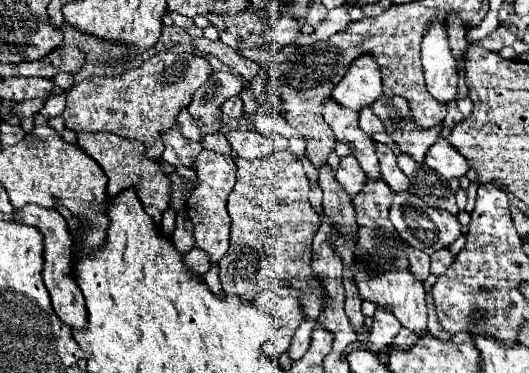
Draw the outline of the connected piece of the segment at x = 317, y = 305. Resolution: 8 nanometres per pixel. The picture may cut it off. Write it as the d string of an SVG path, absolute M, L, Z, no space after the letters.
M274 151L254 161L234 157L236 185L228 197L232 217L230 249L220 259L220 283L226 295L252 301L258 293L276 287L294 287L302 295L306 319L318 319L324 309L322 285L312 277L312 237L318 231L318 215L308 203L308 179L302 163L288 151Z

